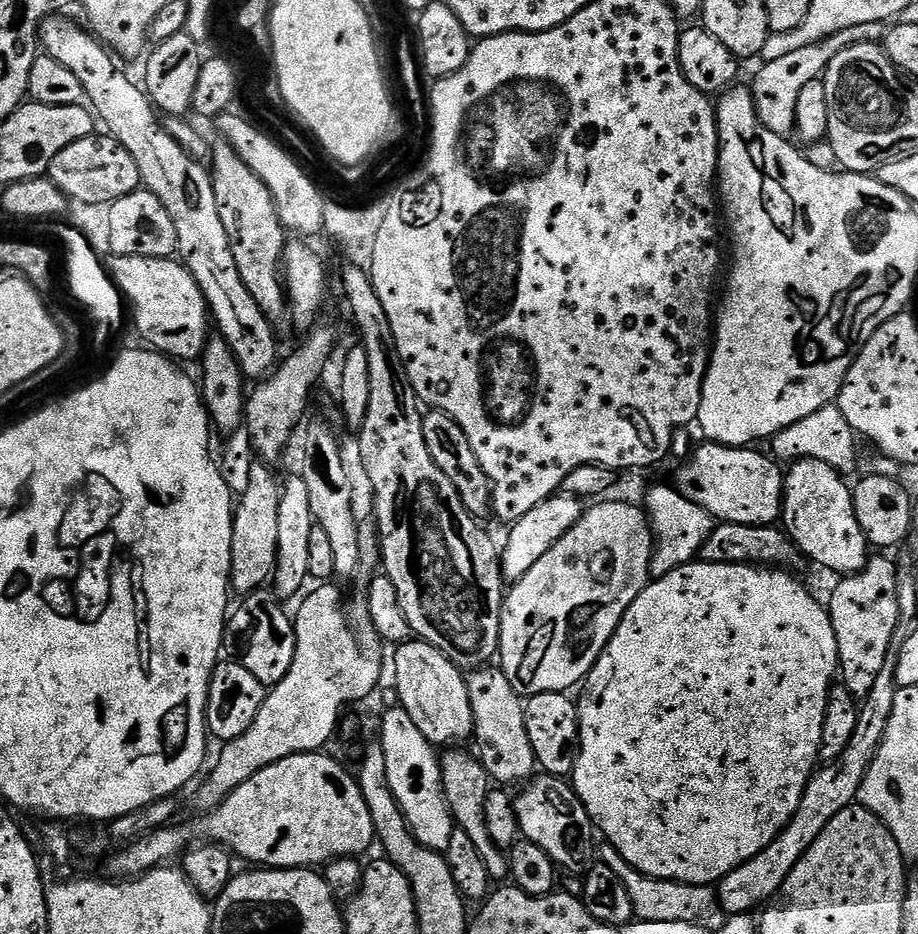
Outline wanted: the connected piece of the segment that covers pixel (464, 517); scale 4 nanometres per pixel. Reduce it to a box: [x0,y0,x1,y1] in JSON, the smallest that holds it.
[342,263,506,670]

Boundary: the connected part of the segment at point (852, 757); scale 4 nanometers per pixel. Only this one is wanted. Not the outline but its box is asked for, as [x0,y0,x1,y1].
[718,654,896,916]

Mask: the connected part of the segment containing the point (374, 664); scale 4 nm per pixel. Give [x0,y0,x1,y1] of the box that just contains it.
[196,586,384,813]

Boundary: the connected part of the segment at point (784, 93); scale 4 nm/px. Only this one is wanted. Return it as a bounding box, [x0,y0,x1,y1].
[750,22,888,138]

